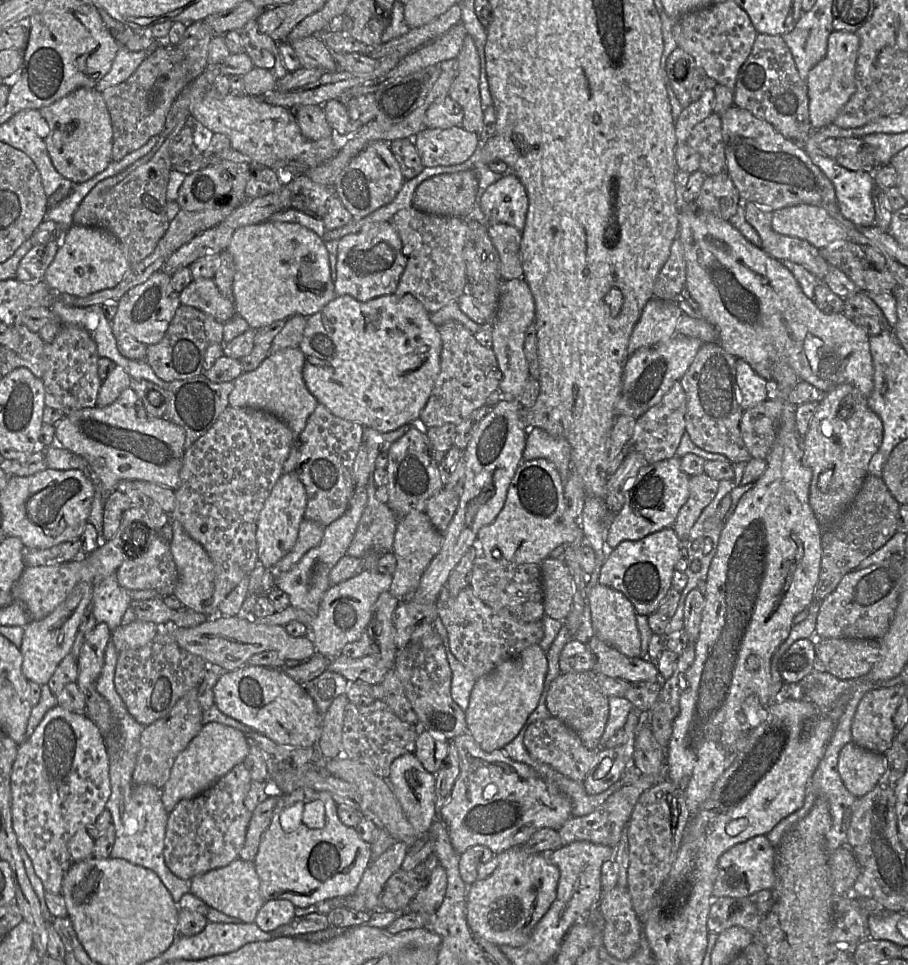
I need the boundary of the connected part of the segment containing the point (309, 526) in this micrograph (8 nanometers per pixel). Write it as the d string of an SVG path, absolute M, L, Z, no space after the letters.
M303 518L294 547L273 569L283 572L295 566L310 549L320 544L325 527L316 521Z

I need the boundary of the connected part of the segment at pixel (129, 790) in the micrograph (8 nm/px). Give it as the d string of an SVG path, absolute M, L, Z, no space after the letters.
M110 639L105 652L104 666L96 685L98 693L107 700L112 712L117 716L121 731L118 748L109 753L111 795L106 803L106 810L111 813L111 823L115 827L116 833L110 858L125 859L132 864L155 872L177 904L184 894L191 892L192 880L177 877L165 864L164 846L169 813L162 803L162 790L150 784L134 785L132 782L132 774L140 749L140 737L145 726L138 723L129 714L115 689L114 676L118 655L119 653Z

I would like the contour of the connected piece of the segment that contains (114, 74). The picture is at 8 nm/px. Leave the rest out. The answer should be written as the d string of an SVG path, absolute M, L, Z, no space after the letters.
M120 46L110 71L94 88L101 93L106 88L127 80L147 55L147 51L131 51L125 46Z

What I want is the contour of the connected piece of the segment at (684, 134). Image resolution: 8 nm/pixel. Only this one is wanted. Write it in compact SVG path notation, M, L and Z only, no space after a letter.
M708 87L697 101L691 102L682 110L675 121L678 144L686 142L693 128L714 112L714 104L714 89Z

